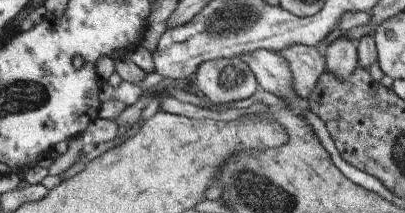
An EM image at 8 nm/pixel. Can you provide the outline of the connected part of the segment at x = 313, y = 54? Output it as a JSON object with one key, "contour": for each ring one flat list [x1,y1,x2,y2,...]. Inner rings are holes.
{"contour":[[294,45,274,52,288,61,294,90,305,100,305,96,313,92,318,76,325,70,325,62,318,50,308,45]]}

